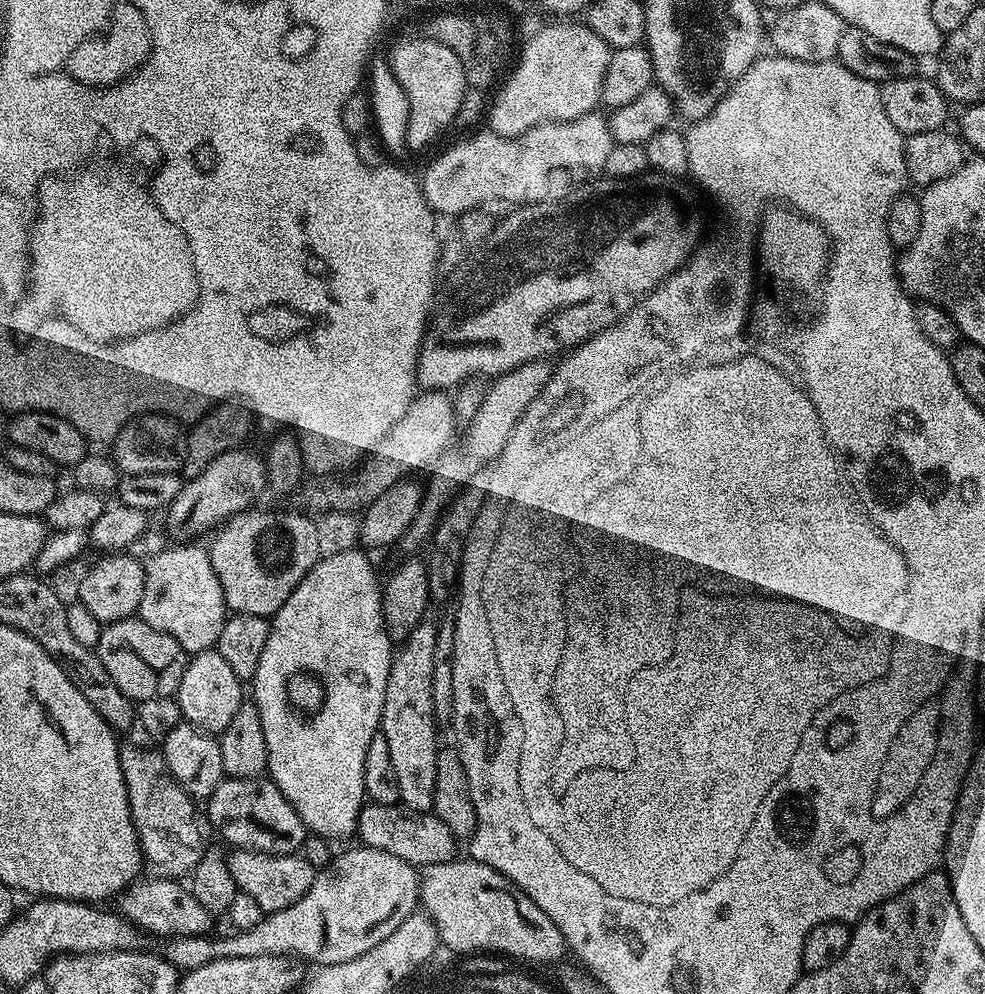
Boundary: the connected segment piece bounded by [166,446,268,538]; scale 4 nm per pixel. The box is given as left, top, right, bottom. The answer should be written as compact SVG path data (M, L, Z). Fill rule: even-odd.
M241 446L226 454L218 454L218 458L214 458L214 462L210 462L206 470L202 470L202 474L191 477L183 485L181 492L166 509L169 528L167 531L173 537L176 535L180 536L176 538L200 538L196 536L202 535L203 532L211 533L231 516L249 511L255 505L252 503L260 495L265 495L268 483L264 456L261 453L247 452L246 449L247 447Z

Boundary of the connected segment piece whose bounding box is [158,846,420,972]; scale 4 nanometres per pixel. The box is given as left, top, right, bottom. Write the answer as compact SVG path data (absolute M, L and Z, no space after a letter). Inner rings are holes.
M355 846L349 852L333 855L325 868L317 871L314 882L298 902L286 906L286 910L278 910L265 915L258 926L250 926L250 930L241 932L233 931L232 936L216 936L217 934L205 934L203 936L173 936L165 939L159 955L169 960L174 967L184 972L192 972L198 966L206 966L206 962L214 962L222 958L254 958L255 956L290 956L301 961L313 960L316 966L337 964L338 962L350 962L366 950L378 946L410 914L417 911L420 899L420 878L417 869L411 864L402 862L402 858L394 858L386 850L378 850L367 846Z

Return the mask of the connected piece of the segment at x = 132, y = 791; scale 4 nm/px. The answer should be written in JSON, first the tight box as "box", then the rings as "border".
{"box":[119,745,210,877],"border":[[[123,745],[119,752],[119,765],[122,766],[131,818],[145,859],[150,864],[164,868],[173,877],[189,875],[208,847],[206,840],[210,825],[207,817],[201,811],[198,812],[197,803],[169,774],[161,751]]]}

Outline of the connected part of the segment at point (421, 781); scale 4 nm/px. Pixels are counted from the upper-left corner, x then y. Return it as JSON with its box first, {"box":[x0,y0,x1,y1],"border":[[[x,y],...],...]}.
{"box":[380,620,438,812],"border":[[[423,620],[395,649],[390,678],[386,682],[386,702],[382,706],[380,731],[390,745],[390,763],[394,765],[394,778],[398,778],[400,804],[415,812],[432,812],[434,802],[434,762],[438,751],[436,731],[438,725],[434,714],[434,642],[437,625]]]}

